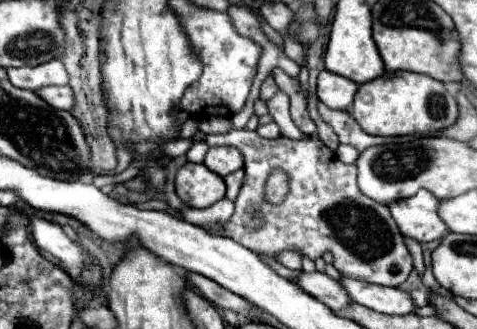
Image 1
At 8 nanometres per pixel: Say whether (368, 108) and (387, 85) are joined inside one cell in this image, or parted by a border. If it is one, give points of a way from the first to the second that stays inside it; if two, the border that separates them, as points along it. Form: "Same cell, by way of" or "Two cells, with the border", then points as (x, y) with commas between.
Same cell, by way of (378, 102)

